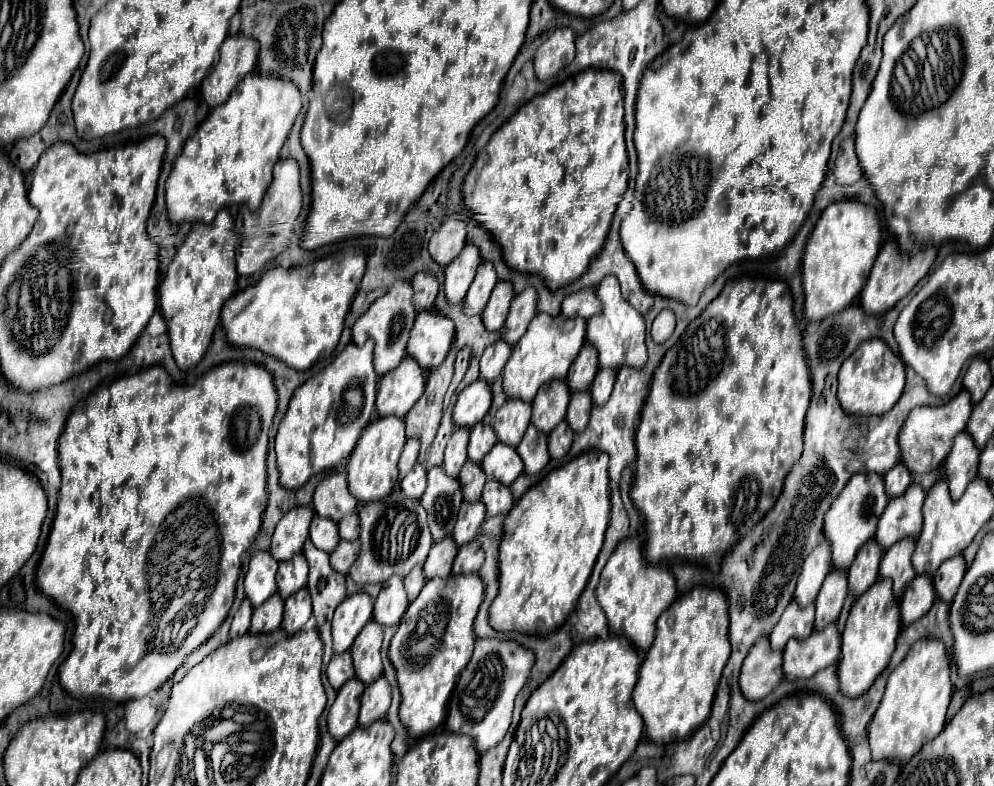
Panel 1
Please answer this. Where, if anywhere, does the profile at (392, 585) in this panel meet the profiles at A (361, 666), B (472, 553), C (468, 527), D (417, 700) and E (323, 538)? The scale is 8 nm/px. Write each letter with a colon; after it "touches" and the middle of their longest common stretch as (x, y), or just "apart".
A: touches (377, 622)
B: apart
C: apart
D: touches (403, 614)
E: apart

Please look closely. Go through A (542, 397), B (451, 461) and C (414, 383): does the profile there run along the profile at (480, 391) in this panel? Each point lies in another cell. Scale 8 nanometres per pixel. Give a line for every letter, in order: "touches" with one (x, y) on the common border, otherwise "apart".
A: apart
B: touches (463, 426)
C: apart

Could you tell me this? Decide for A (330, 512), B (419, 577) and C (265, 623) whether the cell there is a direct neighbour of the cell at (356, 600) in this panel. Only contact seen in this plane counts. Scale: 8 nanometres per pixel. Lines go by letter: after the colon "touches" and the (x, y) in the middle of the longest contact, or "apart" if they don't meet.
A: apart
B: apart
C: apart

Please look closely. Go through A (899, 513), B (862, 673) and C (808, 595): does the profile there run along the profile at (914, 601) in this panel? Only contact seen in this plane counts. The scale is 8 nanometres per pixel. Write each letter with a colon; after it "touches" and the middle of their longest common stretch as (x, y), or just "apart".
A: apart
B: touches (899, 614)
C: apart

